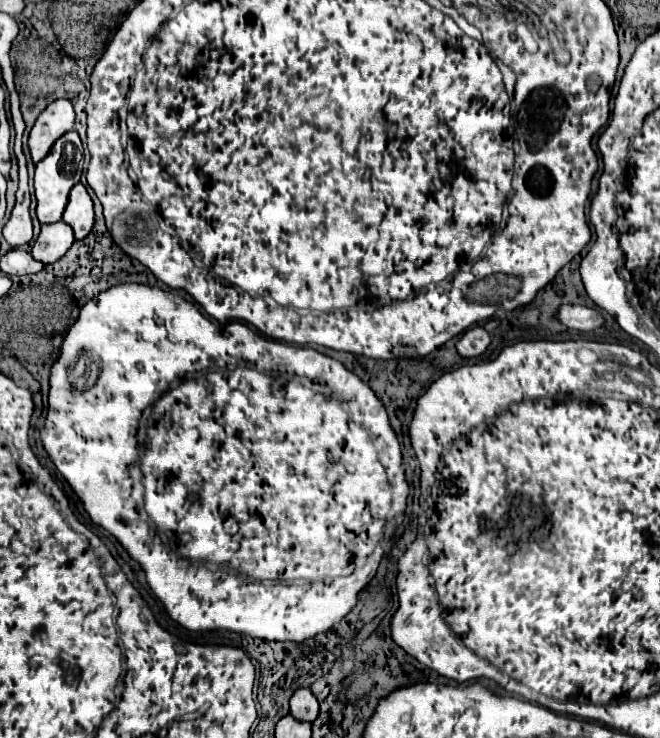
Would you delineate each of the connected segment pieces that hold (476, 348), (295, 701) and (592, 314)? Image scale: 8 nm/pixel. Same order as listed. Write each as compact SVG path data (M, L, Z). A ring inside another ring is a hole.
M472 327L468 329L456 343L456 351L462 357L478 357L486 351L486 347L490 345L490 335L486 329L482 327Z
M300 687L294 691L290 711L298 721L314 721L318 717L318 701L310 687Z
M560 305L554 315L562 325L578 331L594 331L604 325L602 315L596 309L584 305Z

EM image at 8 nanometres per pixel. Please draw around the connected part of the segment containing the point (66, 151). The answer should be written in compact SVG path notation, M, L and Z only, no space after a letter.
M68 131L52 145L50 153L36 165L34 189L36 189L36 217L40 223L56 223L62 219L68 193L80 181L82 163L84 163L84 151L80 137L76 131Z

